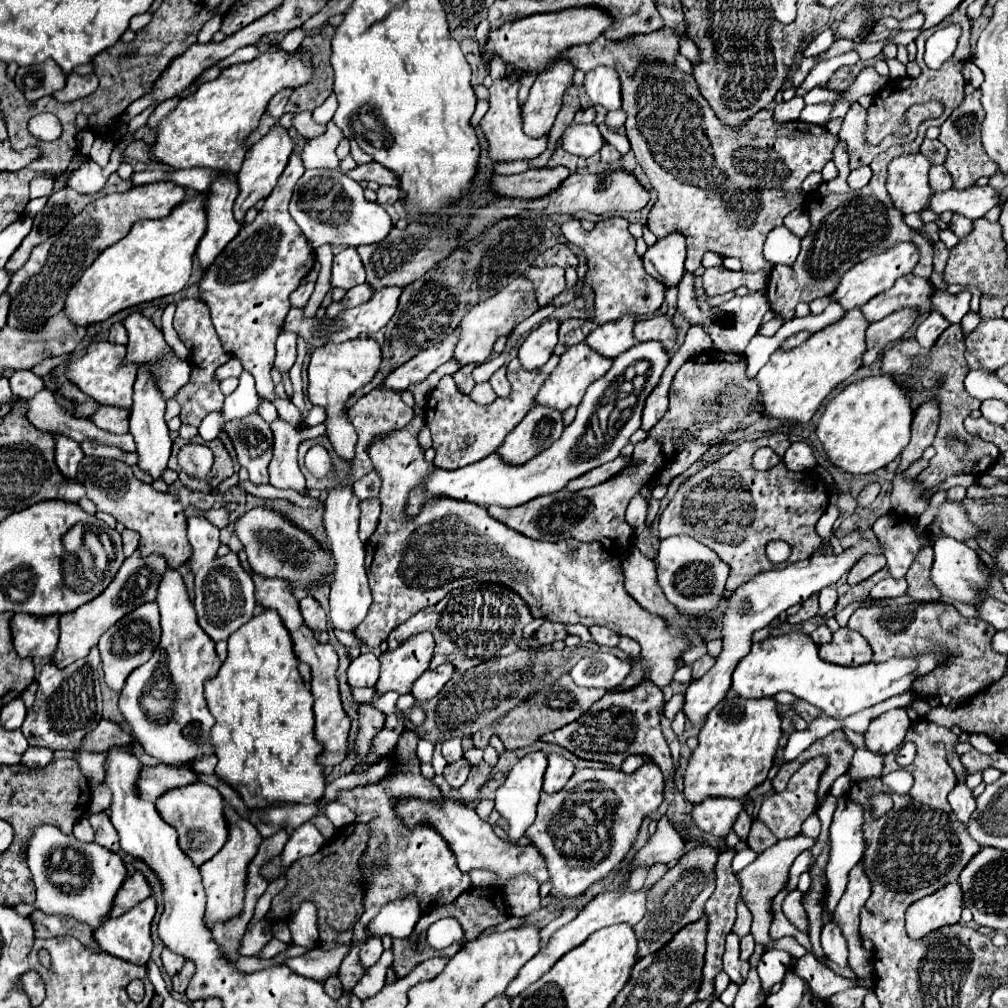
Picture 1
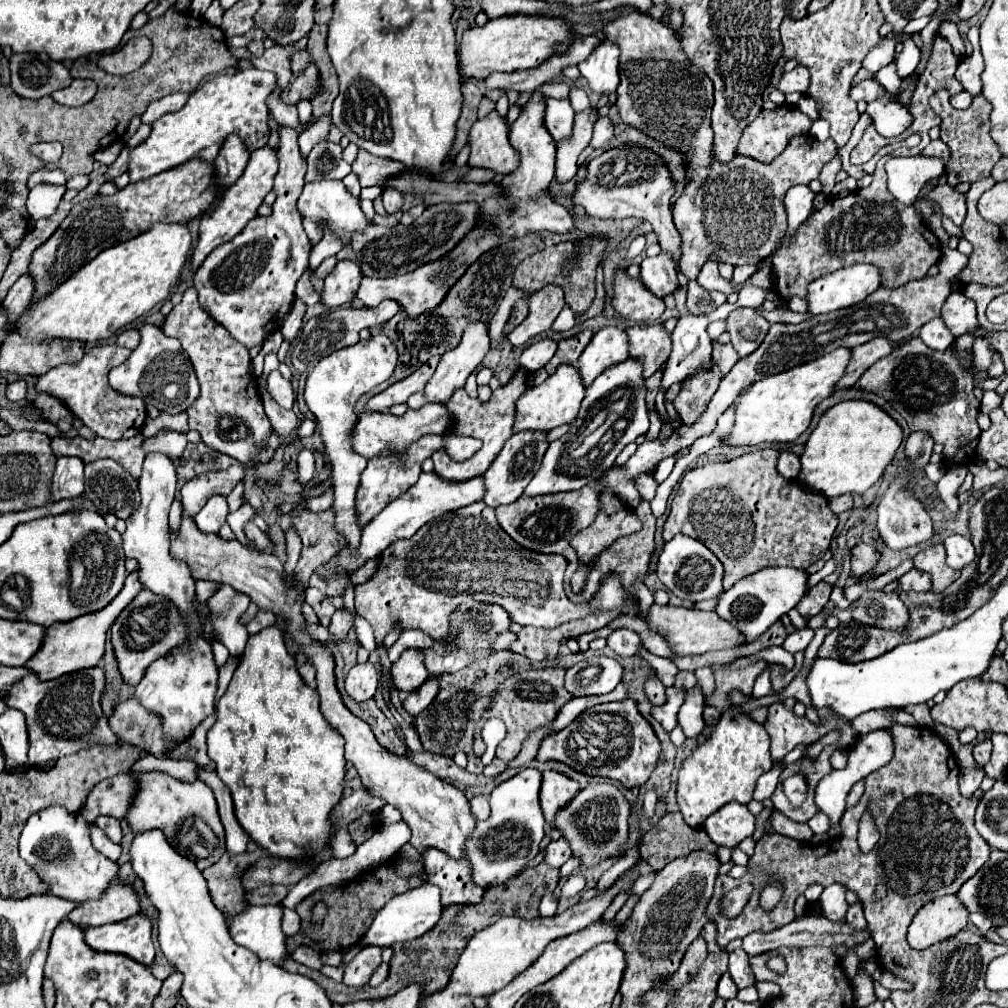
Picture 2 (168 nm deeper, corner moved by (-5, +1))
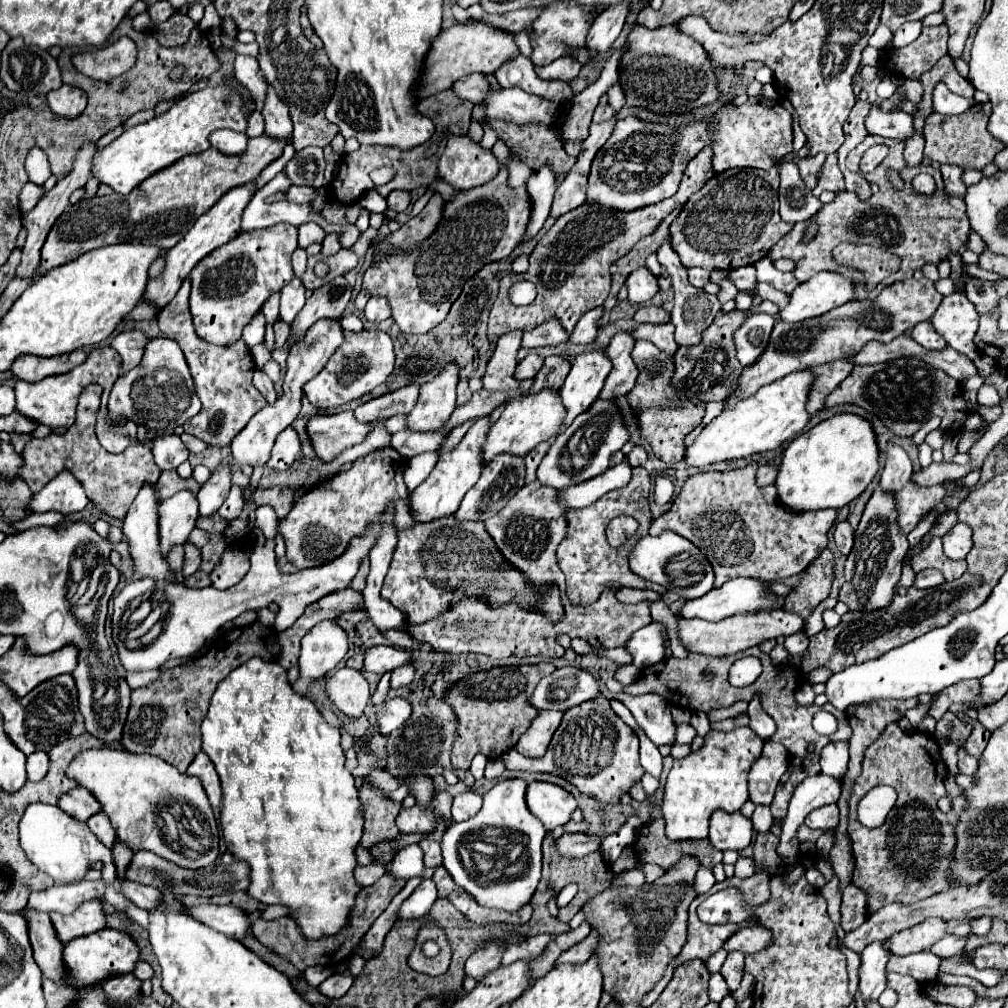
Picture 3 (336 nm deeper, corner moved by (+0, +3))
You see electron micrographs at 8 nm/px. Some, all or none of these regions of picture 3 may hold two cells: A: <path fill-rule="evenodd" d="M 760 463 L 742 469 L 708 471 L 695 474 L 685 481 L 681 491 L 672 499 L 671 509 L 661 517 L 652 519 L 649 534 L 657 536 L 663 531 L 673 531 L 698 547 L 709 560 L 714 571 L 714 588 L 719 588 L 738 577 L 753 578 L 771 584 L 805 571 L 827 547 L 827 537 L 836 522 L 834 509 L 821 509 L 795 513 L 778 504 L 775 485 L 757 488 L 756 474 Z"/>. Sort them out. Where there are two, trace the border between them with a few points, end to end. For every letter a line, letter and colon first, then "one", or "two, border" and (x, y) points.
A: one

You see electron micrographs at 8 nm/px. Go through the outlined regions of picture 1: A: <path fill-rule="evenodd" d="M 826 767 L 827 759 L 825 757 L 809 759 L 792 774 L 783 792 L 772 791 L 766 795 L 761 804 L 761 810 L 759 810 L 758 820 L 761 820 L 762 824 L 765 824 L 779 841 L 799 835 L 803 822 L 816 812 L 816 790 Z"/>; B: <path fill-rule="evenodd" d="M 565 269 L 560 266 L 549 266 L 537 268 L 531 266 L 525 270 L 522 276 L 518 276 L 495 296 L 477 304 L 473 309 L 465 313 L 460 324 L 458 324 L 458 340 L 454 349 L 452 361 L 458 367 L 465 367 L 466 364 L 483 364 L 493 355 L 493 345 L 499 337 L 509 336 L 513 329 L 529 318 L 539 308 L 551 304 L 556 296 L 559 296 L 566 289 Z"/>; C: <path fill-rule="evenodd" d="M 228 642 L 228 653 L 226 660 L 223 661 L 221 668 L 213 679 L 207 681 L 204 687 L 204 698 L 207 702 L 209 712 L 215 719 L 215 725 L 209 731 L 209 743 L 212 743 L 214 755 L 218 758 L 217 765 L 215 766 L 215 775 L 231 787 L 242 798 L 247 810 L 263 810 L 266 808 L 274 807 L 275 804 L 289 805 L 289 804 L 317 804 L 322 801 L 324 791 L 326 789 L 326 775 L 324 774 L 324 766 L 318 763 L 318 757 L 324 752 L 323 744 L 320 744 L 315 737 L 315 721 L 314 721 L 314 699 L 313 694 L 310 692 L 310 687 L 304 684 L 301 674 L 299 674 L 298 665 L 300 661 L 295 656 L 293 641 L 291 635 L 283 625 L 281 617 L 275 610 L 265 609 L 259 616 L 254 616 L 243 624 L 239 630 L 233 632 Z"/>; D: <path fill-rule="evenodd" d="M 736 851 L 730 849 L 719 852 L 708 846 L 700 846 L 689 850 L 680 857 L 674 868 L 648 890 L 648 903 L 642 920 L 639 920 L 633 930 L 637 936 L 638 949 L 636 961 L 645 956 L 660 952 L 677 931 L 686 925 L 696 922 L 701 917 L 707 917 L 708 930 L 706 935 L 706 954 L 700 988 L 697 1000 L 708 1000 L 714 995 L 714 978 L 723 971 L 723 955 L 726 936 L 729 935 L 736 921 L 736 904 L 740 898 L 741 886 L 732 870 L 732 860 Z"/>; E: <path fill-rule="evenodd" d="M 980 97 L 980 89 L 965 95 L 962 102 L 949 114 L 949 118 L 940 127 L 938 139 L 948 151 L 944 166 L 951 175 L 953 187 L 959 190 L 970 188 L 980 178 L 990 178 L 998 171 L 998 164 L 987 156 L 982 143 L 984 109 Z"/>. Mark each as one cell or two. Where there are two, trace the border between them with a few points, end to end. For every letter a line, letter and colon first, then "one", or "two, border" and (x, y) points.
A: one
B: two, border (522, 276), (530, 282), (539, 307)
C: one
D: two, border (719, 852), (714, 866), (715, 886), (712, 894), (703, 906), (704, 916)
E: one

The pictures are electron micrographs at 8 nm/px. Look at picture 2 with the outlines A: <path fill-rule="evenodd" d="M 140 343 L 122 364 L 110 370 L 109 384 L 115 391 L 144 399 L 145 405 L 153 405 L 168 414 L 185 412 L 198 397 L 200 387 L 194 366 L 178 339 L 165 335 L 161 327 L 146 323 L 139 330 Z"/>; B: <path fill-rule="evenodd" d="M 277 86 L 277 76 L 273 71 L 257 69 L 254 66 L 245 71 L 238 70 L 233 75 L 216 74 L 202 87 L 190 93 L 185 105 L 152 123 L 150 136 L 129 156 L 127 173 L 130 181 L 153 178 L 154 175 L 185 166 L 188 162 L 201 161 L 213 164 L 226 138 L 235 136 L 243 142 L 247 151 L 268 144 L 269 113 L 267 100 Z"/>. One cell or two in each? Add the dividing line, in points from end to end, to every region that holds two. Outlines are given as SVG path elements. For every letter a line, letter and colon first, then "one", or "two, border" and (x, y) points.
A: one
B: one

